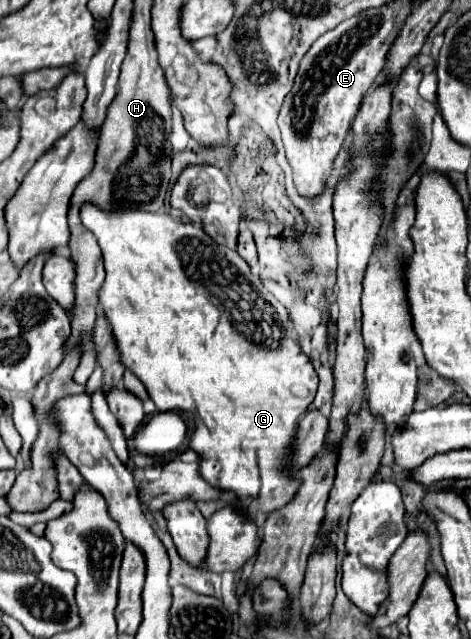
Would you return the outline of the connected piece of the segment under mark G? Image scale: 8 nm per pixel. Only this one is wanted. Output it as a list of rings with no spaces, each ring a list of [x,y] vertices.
[[[84,203],[80,207],[80,221],[88,231],[92,231],[96,235],[98,245],[102,249],[106,279],[98,291],[98,301],[100,301],[104,317],[110,325],[110,331],[114,335],[114,343],[120,353],[120,363],[146,385],[148,395],[156,403],[158,411],[174,411],[174,409],[190,411],[200,421],[200,433],[194,433],[190,437],[190,449],[194,449],[202,457],[200,475],[204,475],[204,479],[208,479],[208,483],[216,483],[216,487],[234,491],[236,497],[240,497],[240,499],[252,497],[252,503],[246,509],[246,513],[252,519],[256,517],[256,511],[268,513],[268,511],[274,511],[274,509],[286,505],[292,499],[292,495],[296,493],[296,487],[300,487],[300,481],[292,479],[294,471],[288,471],[288,467],[290,467],[290,447],[288,445],[292,443],[300,415],[304,415],[306,407],[314,401],[316,387],[318,387],[318,375],[316,375],[310,359],[302,353],[300,345],[292,337],[288,311],[284,307],[280,307],[280,303],[270,295],[270,291],[262,285],[260,277],[252,275],[248,263],[236,251],[228,251],[228,247],[218,245],[198,225],[174,221],[168,213],[104,211],[104,209],[96,207],[94,203]]]

